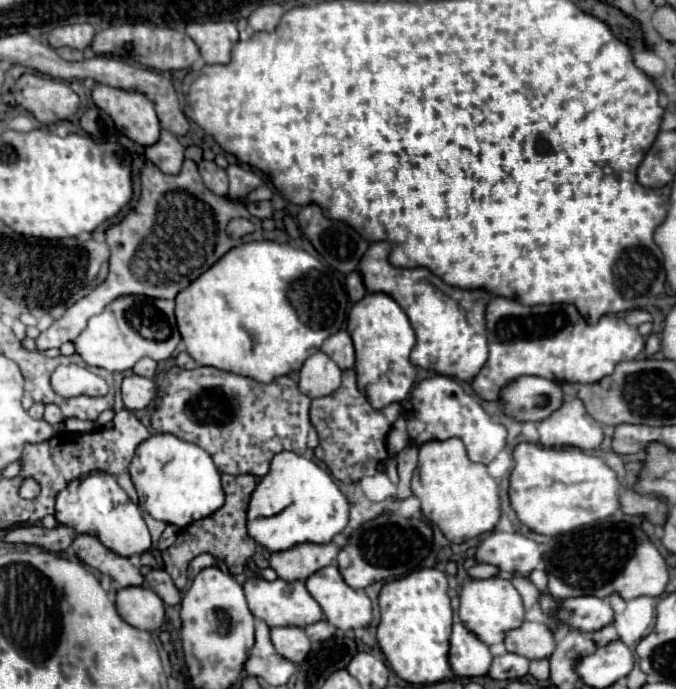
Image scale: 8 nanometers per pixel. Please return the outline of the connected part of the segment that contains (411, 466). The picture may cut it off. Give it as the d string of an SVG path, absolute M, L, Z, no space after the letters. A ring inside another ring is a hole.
M409 444L403 452L397 454L397 468L399 468L399 498L413 496L411 490L411 476L417 468L417 446Z

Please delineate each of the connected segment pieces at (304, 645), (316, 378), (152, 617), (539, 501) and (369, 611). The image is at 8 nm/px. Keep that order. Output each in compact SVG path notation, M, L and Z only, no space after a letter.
M297 626L271 628L271 640L275 644L275 650L279 650L283 658L295 664L301 664L311 650L311 642L307 634L303 632L303 628L297 628Z
M319 352L307 358L299 372L299 390L309 398L321 398L333 394L341 386L341 368Z
M129 586L117 592L117 612L121 618L147 632L155 632L165 622L165 604L163 600L149 588Z
M521 442L515 452L509 498L519 520L539 534L565 534L621 510L617 474L593 454L579 448L543 448Z
M325 566L323 570L315 572L311 578L305 582L307 590L311 590L311 596L323 606L325 618L339 630L355 630L355 628L365 628L369 626L373 618L373 602L363 590L353 590L347 586L347 582L341 578L341 572L337 566Z

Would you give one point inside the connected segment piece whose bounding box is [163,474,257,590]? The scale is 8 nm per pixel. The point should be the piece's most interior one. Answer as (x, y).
(224, 535)

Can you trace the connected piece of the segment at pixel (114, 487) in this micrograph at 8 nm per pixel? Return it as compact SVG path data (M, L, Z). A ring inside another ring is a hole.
M93 472L85 476L77 488L77 492L69 498L69 490L63 490L57 496L57 512L55 518L59 524L75 528L77 534L91 534L103 542L111 552L119 556L145 554L151 550L151 534L141 518L139 508L129 500L117 480L107 472Z

